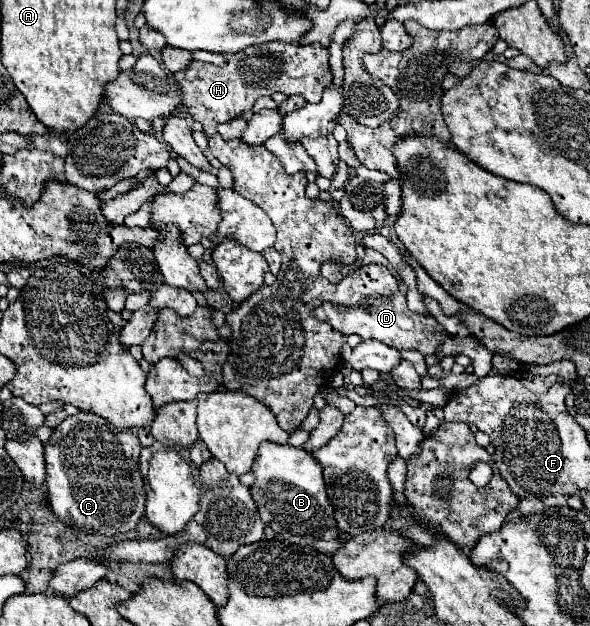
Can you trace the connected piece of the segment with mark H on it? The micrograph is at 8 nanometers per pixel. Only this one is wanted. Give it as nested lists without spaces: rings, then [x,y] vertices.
[[[266,42],[248,46],[236,54],[224,54],[222,66],[212,66],[206,62],[190,62],[188,68],[174,72],[174,78],[186,94],[186,104],[194,120],[202,122],[204,134],[216,134],[216,124],[232,120],[248,112],[254,102],[262,96],[272,96],[274,92],[284,92],[288,96],[298,94],[306,102],[320,102],[324,88],[332,82],[332,72],[328,66],[328,48],[320,44],[286,44],[286,42]]]

